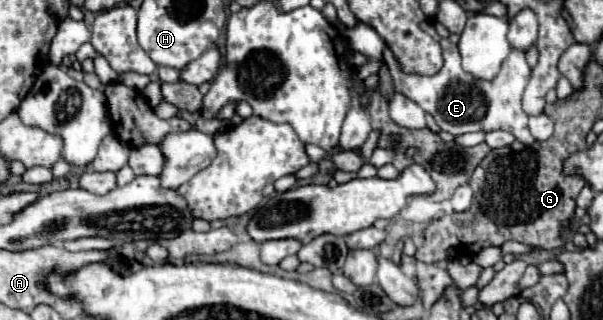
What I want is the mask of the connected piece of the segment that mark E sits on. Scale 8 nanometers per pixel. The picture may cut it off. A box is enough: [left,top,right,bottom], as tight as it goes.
[385,21,535,145]

